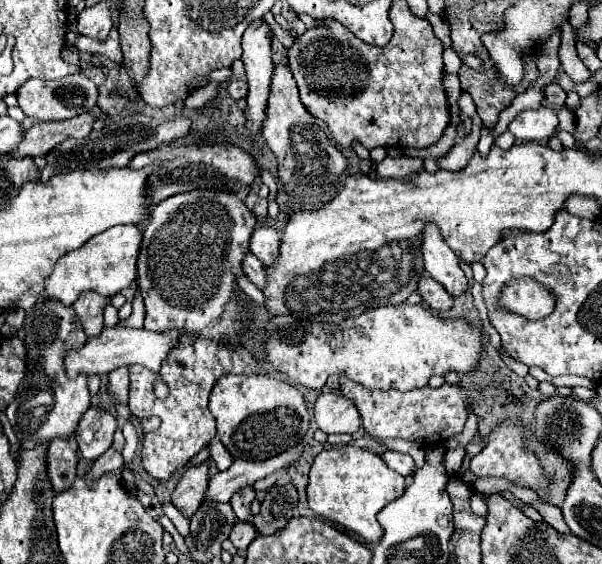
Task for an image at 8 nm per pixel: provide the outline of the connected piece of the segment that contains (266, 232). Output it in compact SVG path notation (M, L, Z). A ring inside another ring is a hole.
M257 226L251 236L251 254L255 254L263 266L271 268L271 264L279 258L279 234L269 226Z

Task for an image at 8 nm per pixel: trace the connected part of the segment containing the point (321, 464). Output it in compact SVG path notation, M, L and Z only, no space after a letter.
M345 446L323 450L317 454L307 484L307 502L309 508L323 516L327 522L341 526L349 532L355 532L365 542L375 544L383 534L381 524L377 522L377 512L391 504L405 492L405 478L395 470L389 470L379 454L373 454L363 448Z

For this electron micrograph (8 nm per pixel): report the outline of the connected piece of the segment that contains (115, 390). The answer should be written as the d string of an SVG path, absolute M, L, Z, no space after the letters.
M119 368L119 370L113 370L109 374L109 394L119 404L129 402L129 374L127 374L127 368Z

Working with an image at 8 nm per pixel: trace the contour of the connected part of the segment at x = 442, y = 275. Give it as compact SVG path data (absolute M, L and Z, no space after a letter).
M431 222L423 226L423 264L429 276L443 284L451 296L467 290L467 278L459 268L457 254L443 242L439 228Z

